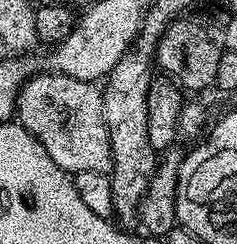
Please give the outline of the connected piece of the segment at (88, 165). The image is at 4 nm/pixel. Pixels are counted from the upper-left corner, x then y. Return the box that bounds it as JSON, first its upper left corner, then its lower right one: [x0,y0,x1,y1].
[17,71,111,175]

